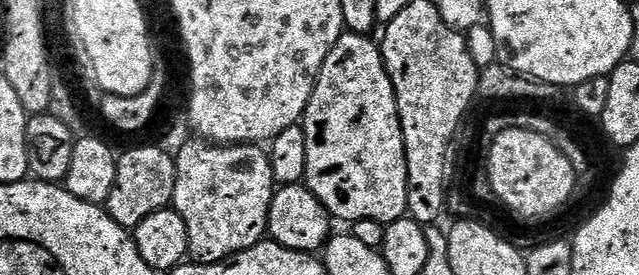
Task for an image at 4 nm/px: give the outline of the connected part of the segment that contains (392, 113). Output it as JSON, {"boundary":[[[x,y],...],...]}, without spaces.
{"boundary":[[[343,32],[332,47],[300,126],[306,136],[307,165],[305,184],[325,207],[331,218],[342,221],[399,221],[407,216],[409,203],[408,163],[405,157],[404,135],[397,113],[392,79],[385,67],[377,40],[365,33]]]}

